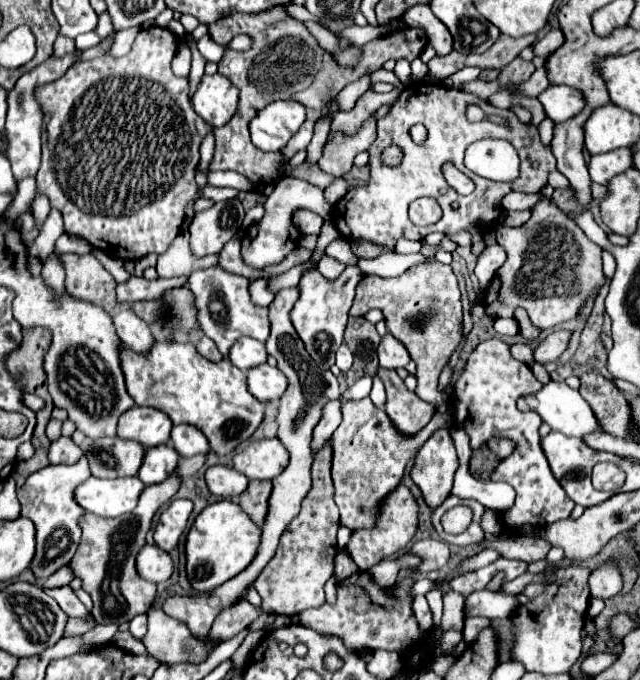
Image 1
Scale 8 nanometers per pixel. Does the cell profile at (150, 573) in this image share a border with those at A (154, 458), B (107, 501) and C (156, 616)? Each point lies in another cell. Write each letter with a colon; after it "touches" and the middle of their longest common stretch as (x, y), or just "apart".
A: apart
B: apart
C: apart

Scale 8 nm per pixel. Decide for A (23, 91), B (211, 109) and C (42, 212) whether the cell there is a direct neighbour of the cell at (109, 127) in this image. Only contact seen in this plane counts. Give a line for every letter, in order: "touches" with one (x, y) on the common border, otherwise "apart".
A: touches (43, 112)
B: touches (199, 115)
C: touches (47, 196)

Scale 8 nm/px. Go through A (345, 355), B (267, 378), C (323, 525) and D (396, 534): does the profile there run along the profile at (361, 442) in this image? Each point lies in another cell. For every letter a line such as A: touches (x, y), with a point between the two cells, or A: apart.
A: apart
B: apart
C: touches (333, 484)
D: touches (377, 511)

